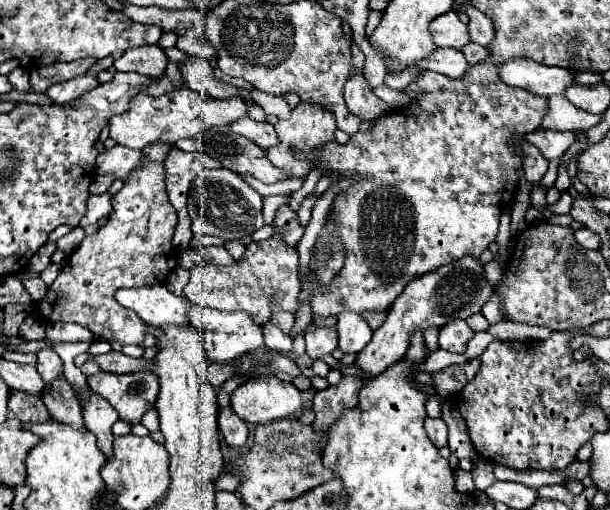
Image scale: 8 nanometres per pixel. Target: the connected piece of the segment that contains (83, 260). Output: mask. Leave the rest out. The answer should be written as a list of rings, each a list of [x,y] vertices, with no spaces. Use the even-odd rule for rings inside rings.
[[[167,145],[143,149],[143,153],[147,153],[147,163],[125,181],[117,195],[113,195],[113,215],[97,233],[85,235],[73,255],[67,257],[59,277],[49,285],[47,295],[35,303],[35,313],[41,319],[51,323],[81,323],[103,341],[117,341],[121,345],[143,343],[147,337],[147,323],[143,323],[135,311],[123,309],[123,305],[115,301],[115,293],[119,289],[167,283],[167,277],[179,263],[179,253],[175,253],[177,249],[171,243],[177,211],[167,199],[163,171],[163,155],[167,155],[169,149]]]

